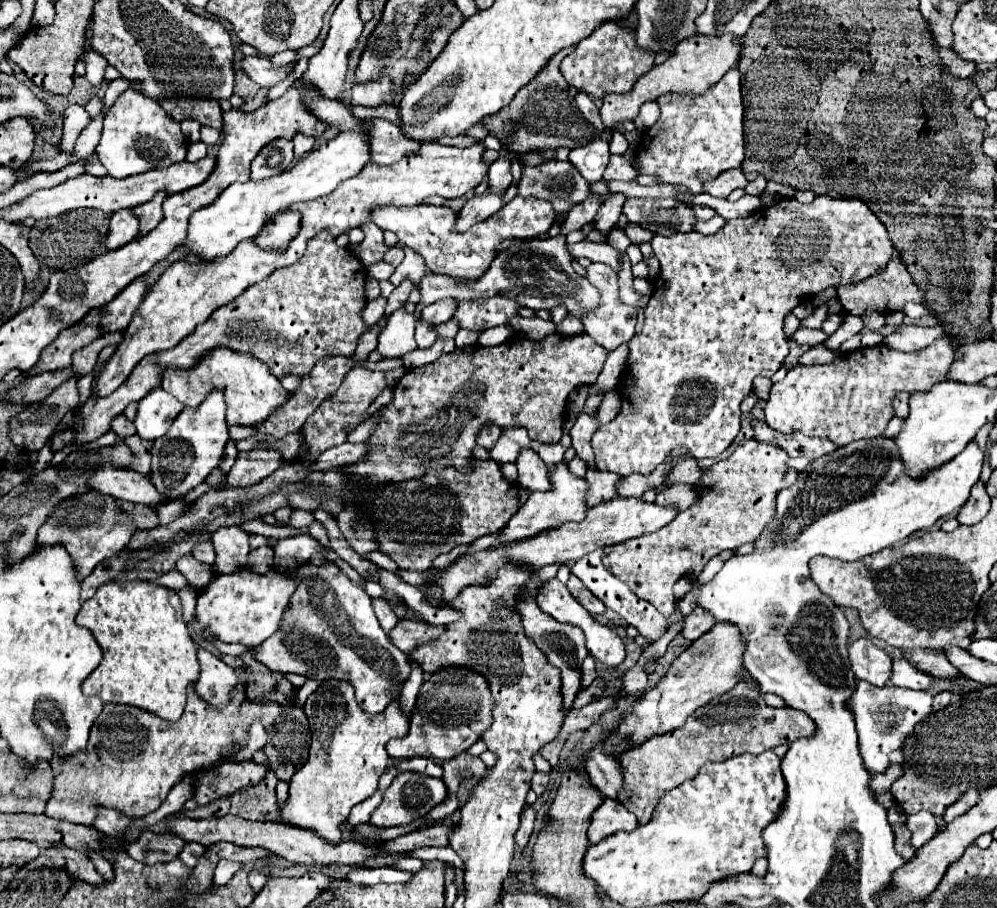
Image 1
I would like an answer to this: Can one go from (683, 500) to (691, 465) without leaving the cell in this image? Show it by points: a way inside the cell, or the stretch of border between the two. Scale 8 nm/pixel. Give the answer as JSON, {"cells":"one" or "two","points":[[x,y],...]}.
{"cells":"two","points":[[658,491],[668,490],[670,487],[672,487],[672,485],[676,483],[690,484],[696,486]]}

